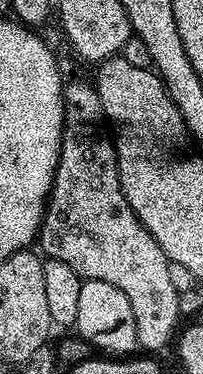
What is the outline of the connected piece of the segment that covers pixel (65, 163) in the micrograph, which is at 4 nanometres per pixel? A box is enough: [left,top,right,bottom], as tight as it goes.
[37,80,181,350]

